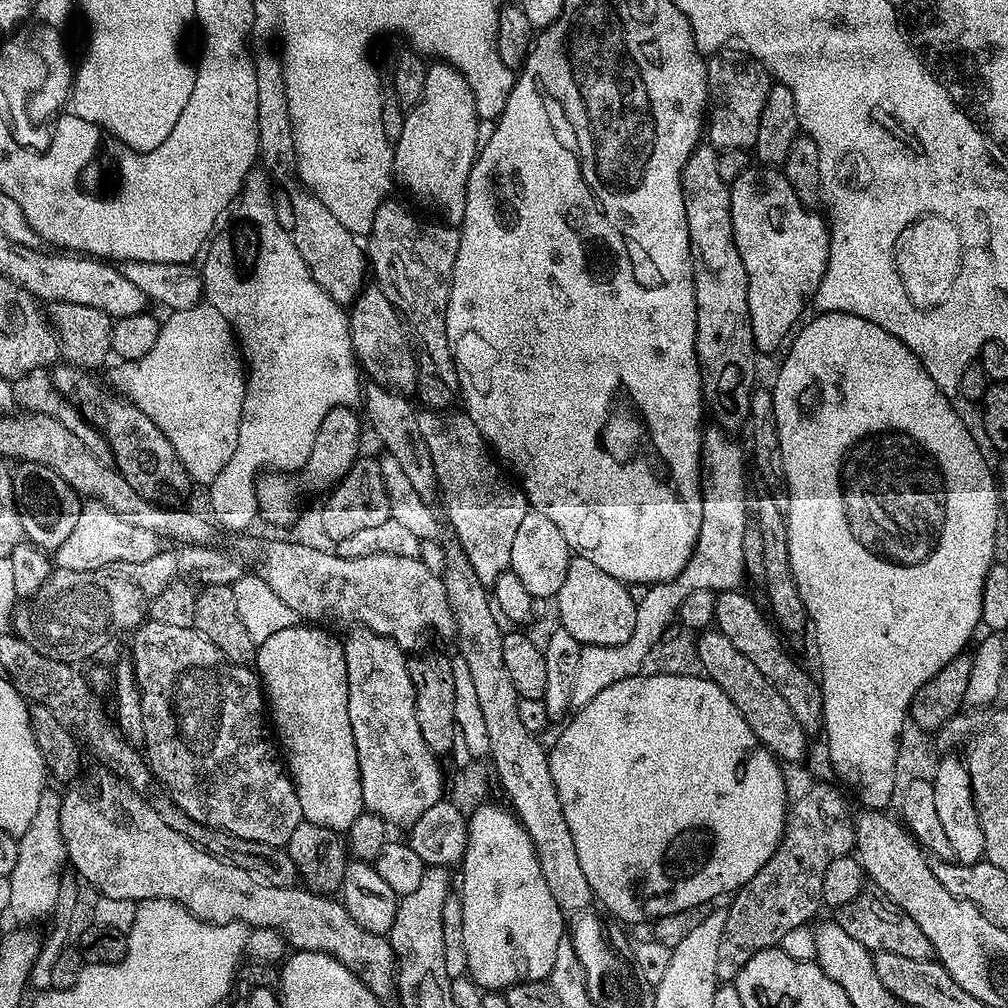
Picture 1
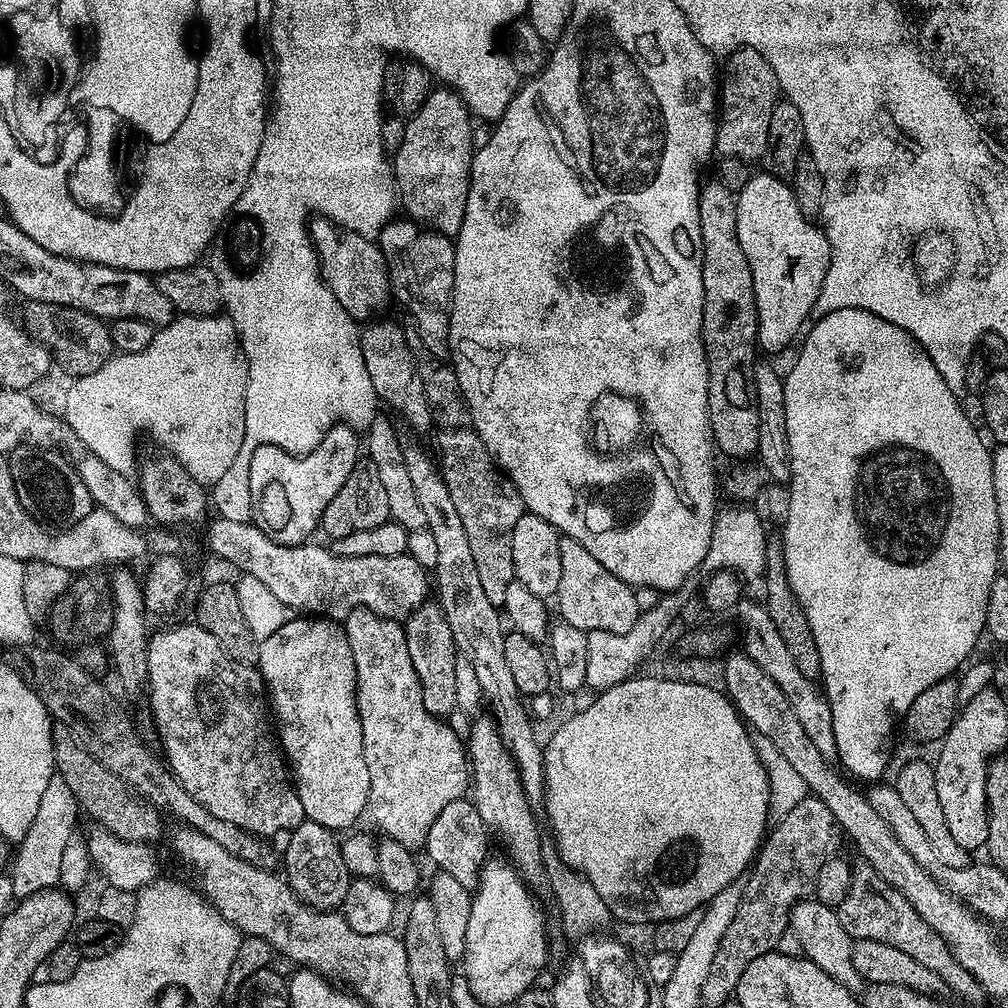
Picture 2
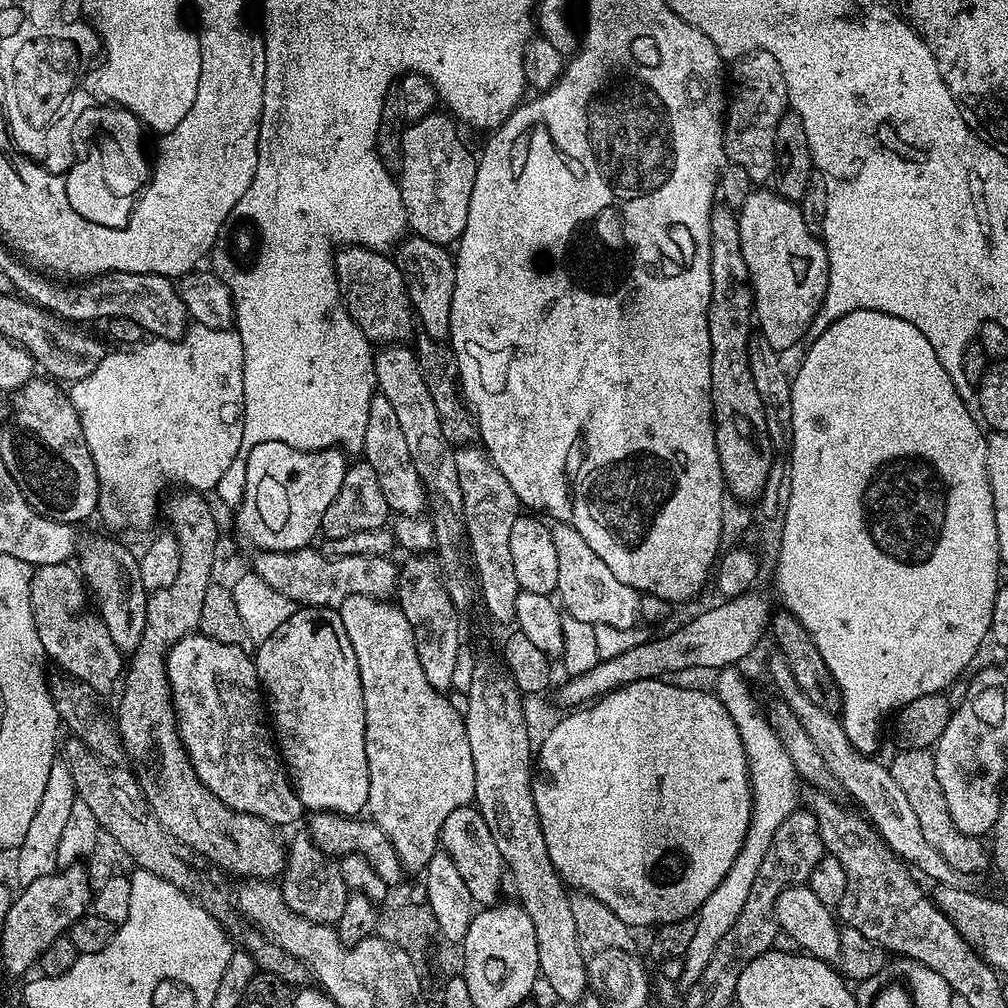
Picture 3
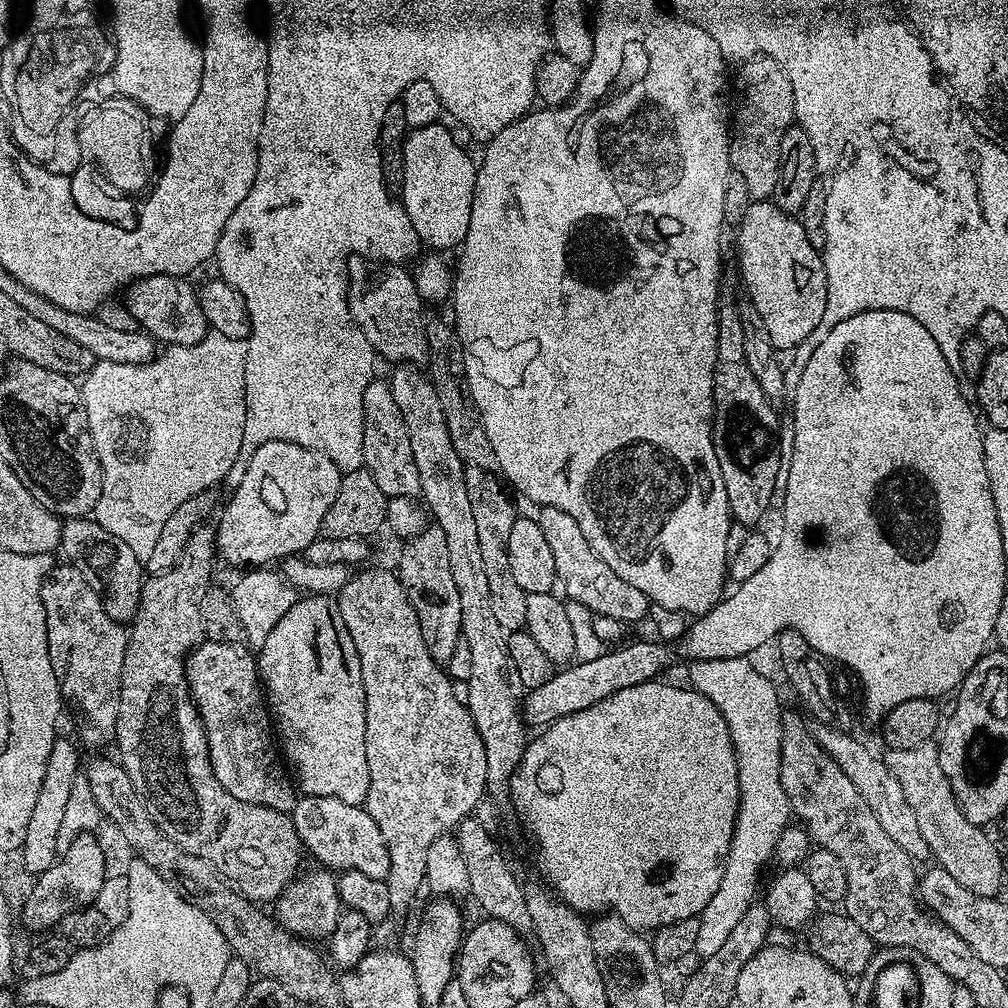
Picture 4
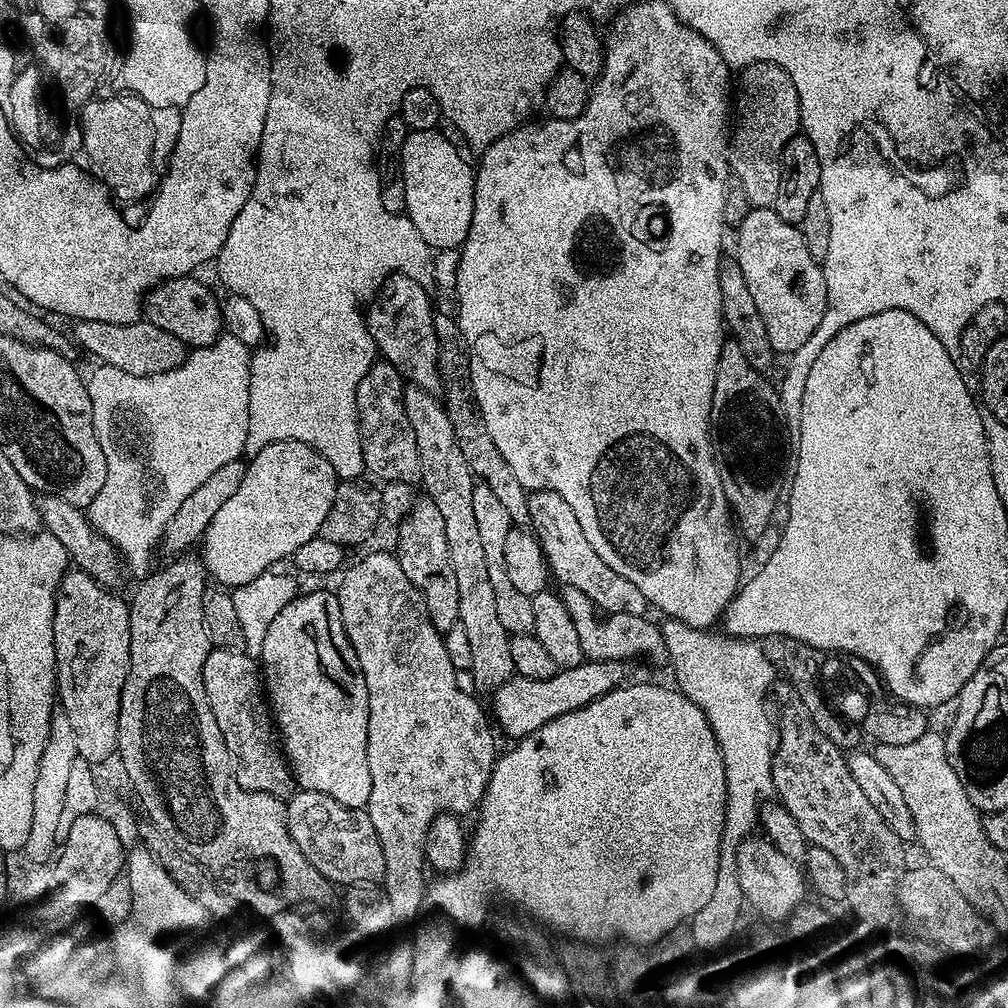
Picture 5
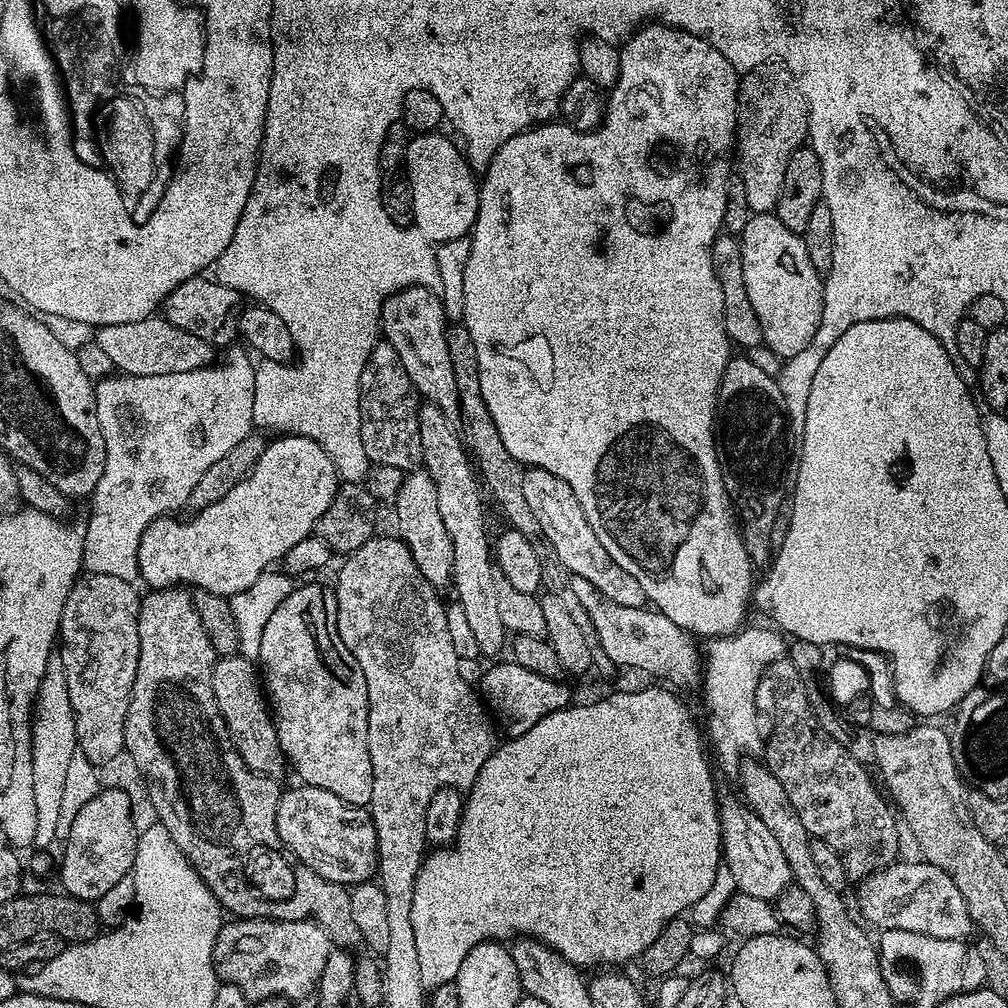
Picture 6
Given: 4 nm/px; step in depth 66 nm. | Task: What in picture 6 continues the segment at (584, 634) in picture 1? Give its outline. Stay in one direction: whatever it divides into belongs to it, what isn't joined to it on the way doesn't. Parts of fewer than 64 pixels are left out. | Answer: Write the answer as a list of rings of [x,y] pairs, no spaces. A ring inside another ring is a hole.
[[[528,468],[522,478],[522,485],[523,497],[527,499],[527,505],[534,510],[544,538],[554,548],[566,570],[572,572],[573,576],[586,578],[586,582],[590,582],[610,602],[620,606],[645,607],[642,586],[637,580],[630,578],[630,574],[626,574],[622,566],[615,564],[610,554],[606,554],[606,546],[598,542],[598,534],[594,534],[590,522],[586,522],[586,514],[582,514],[582,506],[574,490],[570,490],[570,486],[562,482],[562,478],[541,468]]]

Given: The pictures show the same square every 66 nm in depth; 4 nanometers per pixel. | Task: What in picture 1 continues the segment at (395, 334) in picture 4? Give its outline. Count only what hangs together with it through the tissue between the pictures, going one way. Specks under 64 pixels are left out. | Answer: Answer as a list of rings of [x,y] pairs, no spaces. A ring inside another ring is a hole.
[[[296,186],[289,196],[284,196],[275,201],[276,212],[280,216],[280,225],[288,231],[293,246],[302,254],[302,262],[310,270],[314,282],[334,298],[341,306],[351,305],[359,295],[362,272],[367,273],[370,265],[366,259],[365,249],[357,237],[326,206],[311,192],[303,187]]]

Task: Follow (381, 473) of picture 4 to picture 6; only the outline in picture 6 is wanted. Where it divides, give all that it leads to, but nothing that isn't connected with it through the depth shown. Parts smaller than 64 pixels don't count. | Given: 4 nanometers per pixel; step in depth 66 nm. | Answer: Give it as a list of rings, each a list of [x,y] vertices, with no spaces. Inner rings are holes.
[[[378,342],[362,370],[360,379],[360,421],[362,422],[362,446],[366,446],[369,461],[376,466],[394,466],[405,474],[419,469],[422,464],[422,438],[418,428],[418,416],[422,400],[416,387],[410,382],[410,374],[398,358],[398,350],[386,342]]]

